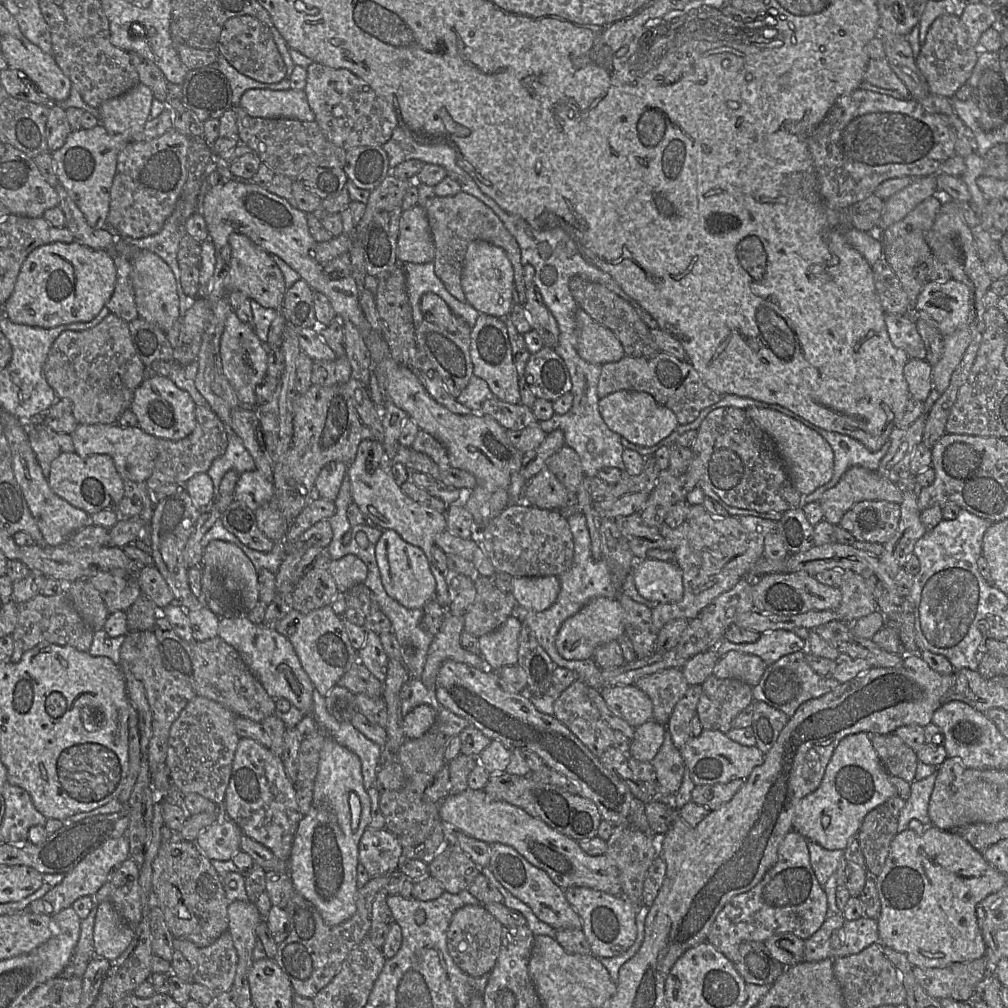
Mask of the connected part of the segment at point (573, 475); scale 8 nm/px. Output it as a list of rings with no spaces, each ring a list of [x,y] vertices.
[[[568,446],[550,456],[545,467],[571,492],[576,493],[585,477],[580,457]]]

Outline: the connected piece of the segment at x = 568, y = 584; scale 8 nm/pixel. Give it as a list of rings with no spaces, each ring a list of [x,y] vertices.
[[[581,512],[571,514],[566,518],[566,520],[573,535],[574,556],[571,568],[558,576],[558,580],[560,582],[560,591],[556,601],[551,607],[541,612],[532,611],[516,605],[514,615],[516,615],[520,621],[524,621],[528,625],[538,644],[547,652],[557,667],[566,668],[573,671],[577,675],[578,681],[583,682],[588,687],[598,690],[604,688],[601,687],[600,674],[601,670],[605,670],[605,668],[598,666],[592,658],[584,660],[566,660],[557,652],[555,638],[562,624],[568,618],[575,615],[590,600],[597,597],[617,599],[617,597],[622,593],[629,596],[634,601],[644,604],[652,609],[655,605],[659,604],[654,604],[653,602],[646,600],[638,593],[634,582],[633,572],[626,576],[619,587],[612,582],[612,574],[610,573],[605,559],[595,560],[592,557],[591,537],[585,516]]]

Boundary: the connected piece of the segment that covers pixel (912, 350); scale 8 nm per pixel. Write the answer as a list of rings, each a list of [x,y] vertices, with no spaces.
[[[885,313],[884,319],[895,347],[904,350],[909,359],[925,359],[925,345],[912,315]]]

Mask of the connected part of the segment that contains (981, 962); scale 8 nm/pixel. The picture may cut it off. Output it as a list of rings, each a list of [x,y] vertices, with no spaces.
[[[986,955],[944,968],[913,968],[917,982],[929,996],[936,999],[951,998],[961,1002],[971,1002],[976,997],[976,986],[986,973]]]

